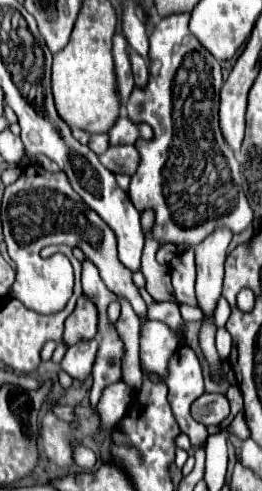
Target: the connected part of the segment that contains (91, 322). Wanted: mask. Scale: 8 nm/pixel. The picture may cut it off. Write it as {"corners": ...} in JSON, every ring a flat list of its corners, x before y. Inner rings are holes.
{"corners":[[81,297,77,299,73,315,65,319,63,341,67,347,71,347,73,343,79,343,79,339,87,341,93,339,95,335,97,335,97,309,87,297]]}

